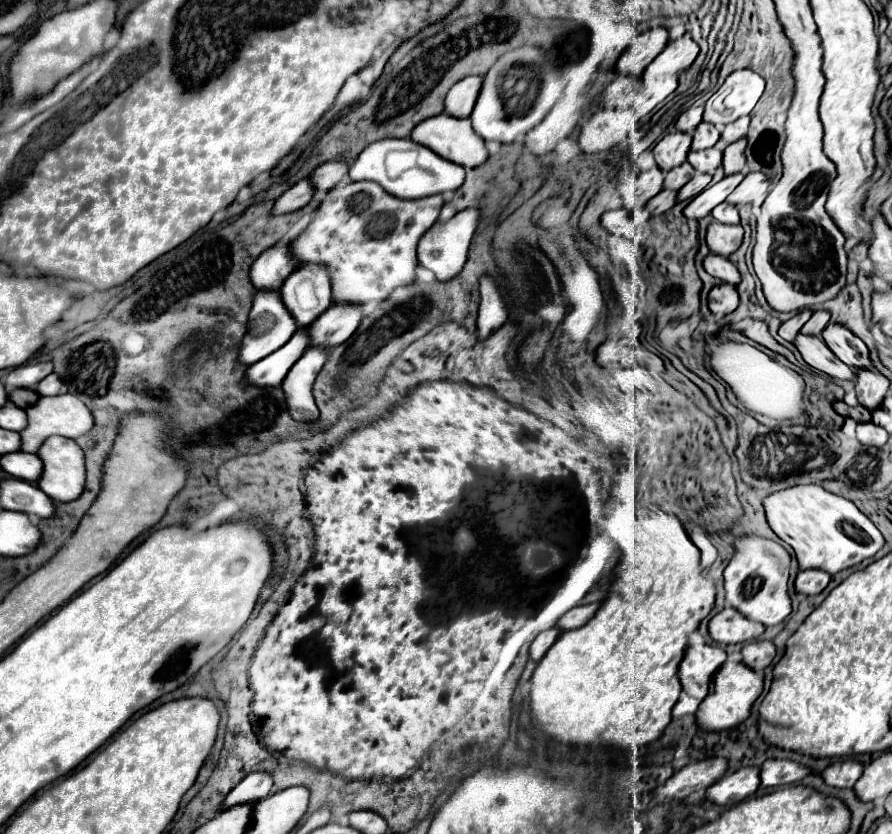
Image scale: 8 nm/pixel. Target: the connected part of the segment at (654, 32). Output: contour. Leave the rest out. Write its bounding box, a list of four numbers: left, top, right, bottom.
[616,27,668,77]

